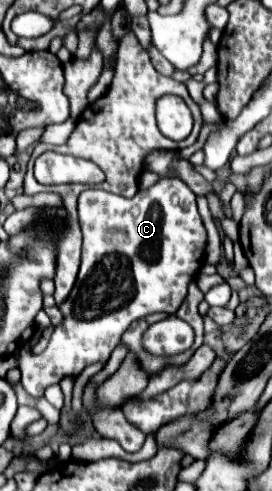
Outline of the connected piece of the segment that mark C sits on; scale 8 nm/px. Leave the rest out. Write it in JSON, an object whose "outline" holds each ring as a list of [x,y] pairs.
{"outline":[[[162,178],[134,198],[122,198],[98,188],[84,190],[78,198],[78,218],[84,234],[82,266],[68,300],[60,304],[64,320],[54,328],[50,344],[42,354],[30,354],[30,350],[16,352],[22,386],[34,398],[42,398],[44,390],[50,384],[58,384],[64,376],[76,378],[86,366],[106,362],[134,320],[154,312],[174,314],[188,294],[188,284],[200,274],[206,256],[206,228],[196,208],[196,194],[180,178]]]}

